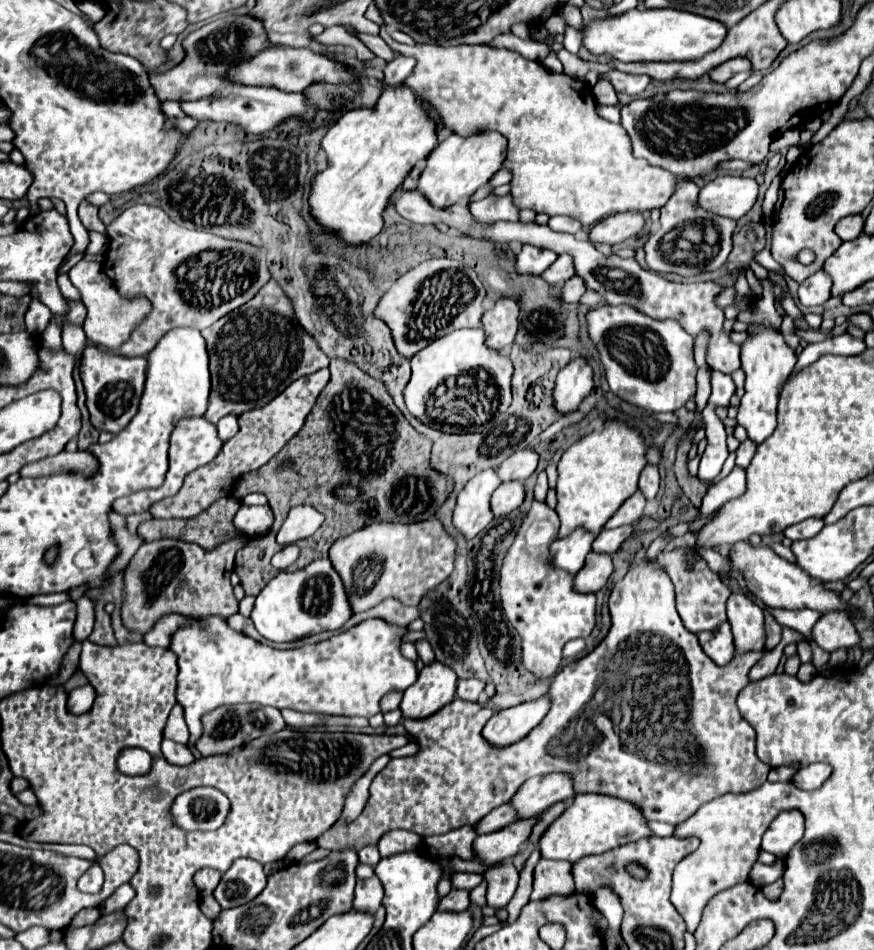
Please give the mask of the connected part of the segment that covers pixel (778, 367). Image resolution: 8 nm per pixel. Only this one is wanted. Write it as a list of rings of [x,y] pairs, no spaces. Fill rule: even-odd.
[[[750,322],[748,338],[742,344],[742,370],[746,372],[746,394],[740,400],[738,424],[748,430],[748,438],[760,444],[776,428],[776,404],[780,398],[780,388],[792,374],[796,364],[796,352],[784,342],[778,328]]]

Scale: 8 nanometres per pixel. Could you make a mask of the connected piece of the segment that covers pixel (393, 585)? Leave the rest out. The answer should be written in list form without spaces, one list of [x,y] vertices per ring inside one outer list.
[[[436,518],[418,524],[382,522],[336,540],[330,548],[330,562],[344,582],[352,612],[358,614],[386,598],[396,598],[404,606],[416,606],[424,592],[450,576],[454,570],[454,550],[456,542]]]

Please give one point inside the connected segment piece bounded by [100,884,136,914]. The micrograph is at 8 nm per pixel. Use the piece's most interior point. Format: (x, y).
(125, 893)

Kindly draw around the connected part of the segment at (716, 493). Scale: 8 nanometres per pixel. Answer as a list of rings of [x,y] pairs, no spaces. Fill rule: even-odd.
[[[736,466],[724,480],[720,480],[708,488],[708,492],[704,494],[702,504],[698,508],[698,514],[700,516],[714,514],[728,500],[742,496],[744,490],[746,490],[746,470],[742,466]]]

